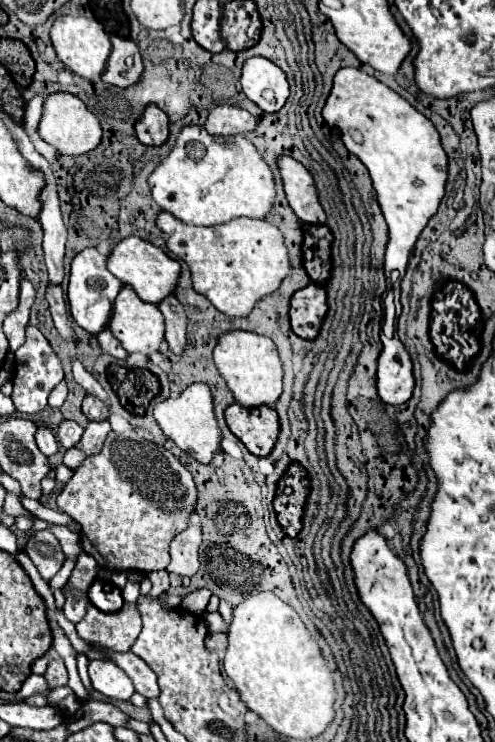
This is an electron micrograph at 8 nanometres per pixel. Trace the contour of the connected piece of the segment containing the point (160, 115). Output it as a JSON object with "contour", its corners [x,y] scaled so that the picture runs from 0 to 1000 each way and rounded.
{"contour":[[[293,144],[293,152],[285,152],[281,163],[273,166],[273,182],[293,195],[325,195],[337,190],[341,179],[341,160],[337,155],[313,144]]]}

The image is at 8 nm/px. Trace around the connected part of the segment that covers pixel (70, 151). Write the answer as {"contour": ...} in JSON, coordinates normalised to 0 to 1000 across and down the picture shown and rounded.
{"contour":[[[103,125],[87,139],[87,155],[75,171],[87,190],[107,195],[123,209],[168,209],[192,201],[204,190],[204,168],[172,139],[143,125]]]}

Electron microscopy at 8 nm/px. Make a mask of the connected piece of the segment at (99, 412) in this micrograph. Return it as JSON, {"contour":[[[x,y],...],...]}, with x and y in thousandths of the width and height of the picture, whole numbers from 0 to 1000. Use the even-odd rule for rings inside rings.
{"contour":[[[176,532],[168,538],[168,557],[180,567],[212,567],[220,562],[220,551],[216,546],[208,546],[208,540],[196,540],[192,535]]]}

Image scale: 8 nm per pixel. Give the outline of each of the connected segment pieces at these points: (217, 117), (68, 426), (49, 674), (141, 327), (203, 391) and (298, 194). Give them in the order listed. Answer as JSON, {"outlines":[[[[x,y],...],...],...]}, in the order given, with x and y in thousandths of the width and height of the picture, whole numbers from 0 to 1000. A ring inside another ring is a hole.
{"outlines":[[[[438,142],[426,147],[414,174],[430,182],[479,182],[479,179],[503,179],[519,168],[515,158],[471,142]]],[[[123,567],[123,573],[119,573],[119,578],[115,578],[115,589],[119,589],[119,597],[131,602],[131,605],[139,605],[139,602],[147,602],[160,592],[164,592],[164,586],[168,586],[168,575],[160,573],[160,570],[152,570],[152,567]]],[[[103,888],[99,891],[99,899],[91,904],[91,915],[99,920],[99,926],[119,926],[119,923],[135,923],[135,904],[131,904],[131,896],[127,891],[119,888]]],[[[253,384],[228,408],[228,425],[220,433],[220,443],[232,451],[232,457],[240,457],[240,462],[253,468],[257,476],[305,478],[321,470],[321,462],[329,460],[329,425],[317,411],[285,406],[277,395]]],[[[390,516],[374,527],[366,527],[358,535],[341,535],[317,543],[309,562],[333,589],[349,592],[366,608],[374,608],[378,613],[394,616],[406,624],[422,624],[426,616],[446,605],[442,602],[446,584],[442,584],[442,573],[430,557],[426,524],[414,516]]],[[[560,212],[580,271],[612,301],[657,301],[657,287],[640,271],[640,255],[624,230],[592,212]]]]}

